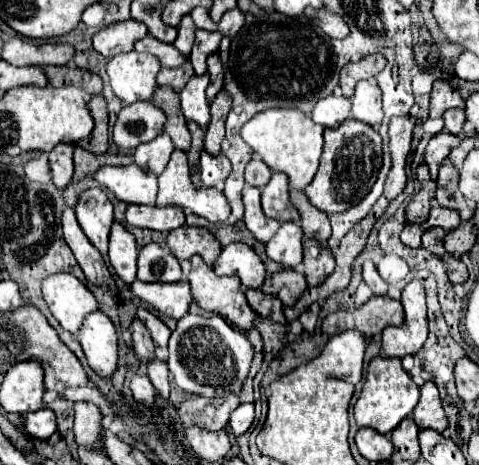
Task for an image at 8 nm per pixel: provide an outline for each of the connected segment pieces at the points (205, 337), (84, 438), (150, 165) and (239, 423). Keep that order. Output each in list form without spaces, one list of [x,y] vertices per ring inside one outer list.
[[[189,313],[177,321],[177,329],[169,339],[169,373],[173,375],[175,385],[185,393],[201,397],[227,397],[231,393],[241,395],[251,361],[253,347],[247,335],[227,325],[219,315],[201,317]]]
[[[93,403],[75,405],[75,441],[79,445],[91,445],[93,449],[103,449],[101,413]]]
[[[161,133],[161,135],[155,137],[151,143],[139,145],[139,147],[135,149],[135,163],[137,163],[141,169],[149,169],[151,173],[161,175],[173,151],[175,151],[173,141],[169,139],[167,133]]]
[[[241,403],[233,413],[231,413],[231,419],[229,419],[229,427],[231,431],[235,433],[235,437],[243,435],[253,423],[253,403]]]

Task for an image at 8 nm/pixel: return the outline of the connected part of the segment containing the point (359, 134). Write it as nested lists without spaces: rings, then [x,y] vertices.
[[[347,119],[337,129],[325,129],[321,163],[311,185],[305,189],[309,201],[313,201],[313,205],[325,213],[341,213],[355,205],[373,187],[381,167],[381,155],[381,135],[361,121]]]

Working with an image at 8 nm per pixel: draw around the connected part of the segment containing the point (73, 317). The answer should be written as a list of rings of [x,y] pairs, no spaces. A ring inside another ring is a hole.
[[[71,273],[49,275],[41,283],[41,291],[53,317],[69,333],[75,333],[83,317],[97,309],[95,295]]]

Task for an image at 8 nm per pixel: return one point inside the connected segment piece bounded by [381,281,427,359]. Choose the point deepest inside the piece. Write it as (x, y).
(407, 339)

